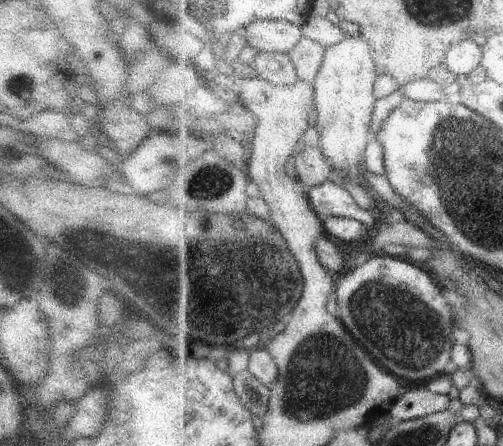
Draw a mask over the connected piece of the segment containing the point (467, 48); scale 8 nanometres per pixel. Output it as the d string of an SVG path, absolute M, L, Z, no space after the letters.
M468 39L455 44L448 51L445 63L453 73L469 75L483 64L484 55L483 47L474 39Z

